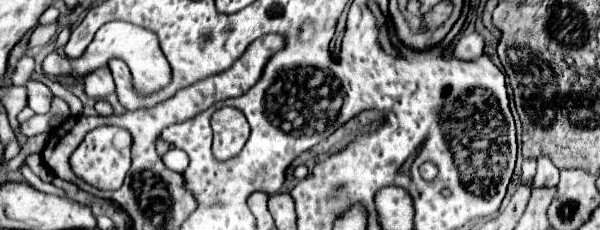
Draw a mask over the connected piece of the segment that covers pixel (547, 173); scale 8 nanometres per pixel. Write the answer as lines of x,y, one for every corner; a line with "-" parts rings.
545,155
539,157
533,187
551,187
557,185
557,179
559,179
559,169
555,167
555,163
551,163
551,159

